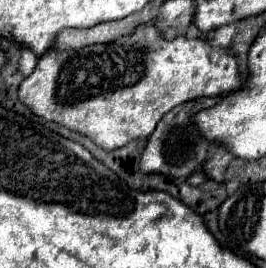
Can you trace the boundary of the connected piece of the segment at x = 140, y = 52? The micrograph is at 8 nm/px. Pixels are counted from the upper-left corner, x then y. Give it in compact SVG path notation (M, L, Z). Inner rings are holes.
M150 24L140 26L134 34L108 44L94 44L80 50L48 50L42 58L38 58L34 72L22 80L18 98L36 116L84 134L104 150L116 150L136 138L148 138L160 118L174 106L204 96L218 96L240 86L242 82L238 76L238 64L230 50L214 50L206 40L198 38L188 40L180 36L174 40L164 40L160 32Z

